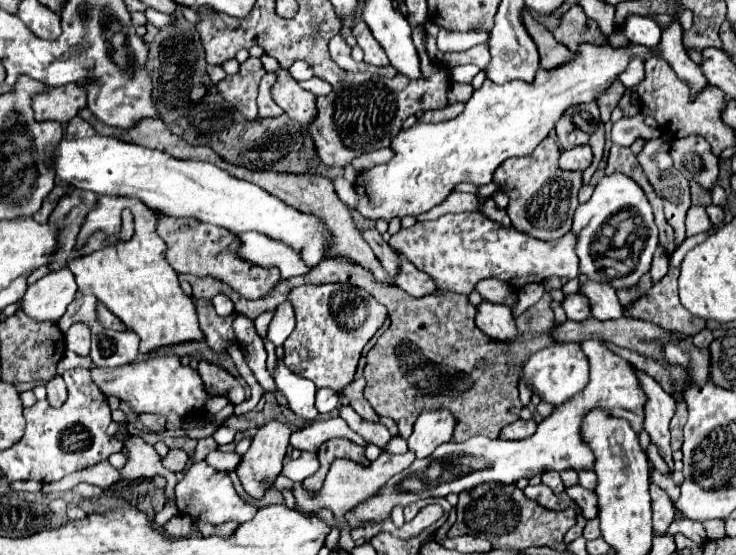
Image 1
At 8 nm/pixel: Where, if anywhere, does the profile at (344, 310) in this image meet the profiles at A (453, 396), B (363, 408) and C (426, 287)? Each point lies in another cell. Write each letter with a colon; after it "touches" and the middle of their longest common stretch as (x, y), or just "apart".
A: touches (348, 284)
B: touches (347, 384)
C: apart

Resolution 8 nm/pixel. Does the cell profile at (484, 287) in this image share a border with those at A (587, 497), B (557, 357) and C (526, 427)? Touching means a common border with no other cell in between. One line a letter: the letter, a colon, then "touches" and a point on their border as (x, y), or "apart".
A: apart
B: apart
C: apart

